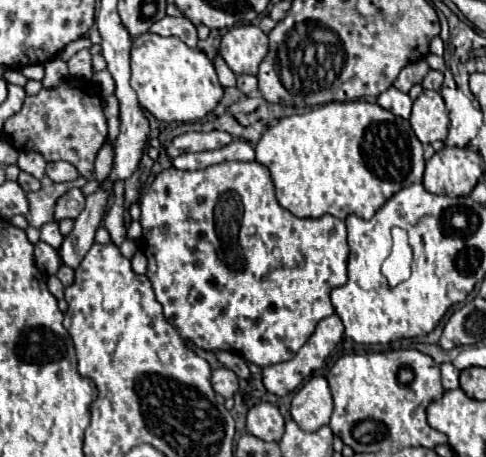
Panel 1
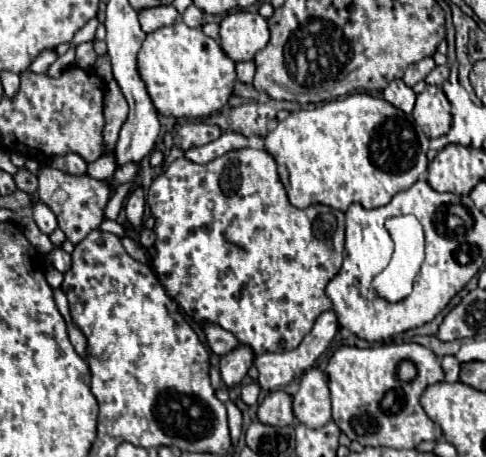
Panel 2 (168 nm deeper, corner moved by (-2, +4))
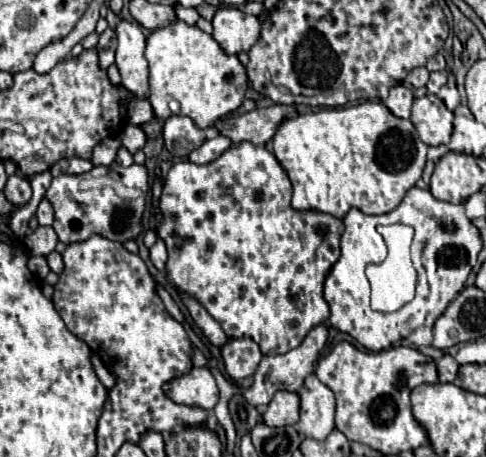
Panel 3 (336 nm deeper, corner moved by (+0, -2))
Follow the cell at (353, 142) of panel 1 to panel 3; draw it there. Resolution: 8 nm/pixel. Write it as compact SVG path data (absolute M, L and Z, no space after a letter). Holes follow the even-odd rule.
M371 101L339 109L321 109L287 119L277 129L271 145L277 161L291 179L293 209L313 209L339 219L343 219L351 207L357 207L367 215L383 215L393 211L421 177L427 159L427 145L419 139L415 125L409 119L397 119L385 105Z

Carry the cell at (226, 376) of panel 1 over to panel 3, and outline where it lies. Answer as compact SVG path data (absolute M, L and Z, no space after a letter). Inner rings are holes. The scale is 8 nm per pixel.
M231 339L223 349L221 357L225 363L225 371L233 381L241 381L257 369L261 361L259 345L253 339Z

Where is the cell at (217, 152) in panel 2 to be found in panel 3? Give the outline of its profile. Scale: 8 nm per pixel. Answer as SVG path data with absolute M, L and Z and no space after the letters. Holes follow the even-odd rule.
M217 135L215 139L207 139L201 147L197 147L197 151L193 151L189 155L189 161L197 163L197 165L207 165L207 163L219 159L229 147L231 147L231 139Z

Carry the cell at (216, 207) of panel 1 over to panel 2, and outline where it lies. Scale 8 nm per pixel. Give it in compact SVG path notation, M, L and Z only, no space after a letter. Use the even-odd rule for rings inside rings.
M243 147L243 149L235 149L235 151L229 151L225 153L223 157L217 157L213 161L209 161L207 165L197 165L185 157L181 159L175 159L165 173L161 173L151 189L149 189L149 195L147 195L147 203L149 203L149 209L155 217L155 235L157 235L157 241L155 241L155 249L157 249L157 255L153 257L153 269L157 271L157 277L161 281L161 285L165 287L167 295L177 301L187 315L191 315L197 323L201 321L211 321L211 323L217 323L221 325L223 329L231 331L239 343L245 343L249 345L255 355L261 355L261 353L279 353L279 351L289 351L289 349L295 349L303 337L311 331L315 319L323 313L323 311L329 311L333 305L331 305L331 299L325 295L325 287L327 283L339 273L341 269L341 263L343 263L343 245L345 245L345 215L337 209L331 209L331 207L325 207L325 205L309 205L307 209L297 209L289 203L287 199L287 193L285 193L285 187L277 175L277 163L275 159L265 151L265 149L251 149L251 147Z

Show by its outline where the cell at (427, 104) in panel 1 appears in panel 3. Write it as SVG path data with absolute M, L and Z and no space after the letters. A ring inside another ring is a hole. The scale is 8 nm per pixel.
M427 93L425 97L413 101L411 123L425 145L441 145L449 143L453 131L453 113L437 95Z

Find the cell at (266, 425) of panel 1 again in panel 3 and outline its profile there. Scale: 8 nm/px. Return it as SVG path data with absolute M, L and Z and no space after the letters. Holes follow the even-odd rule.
M277 391L263 413L263 421L269 427L295 425L297 419L299 419L299 395L289 391Z

